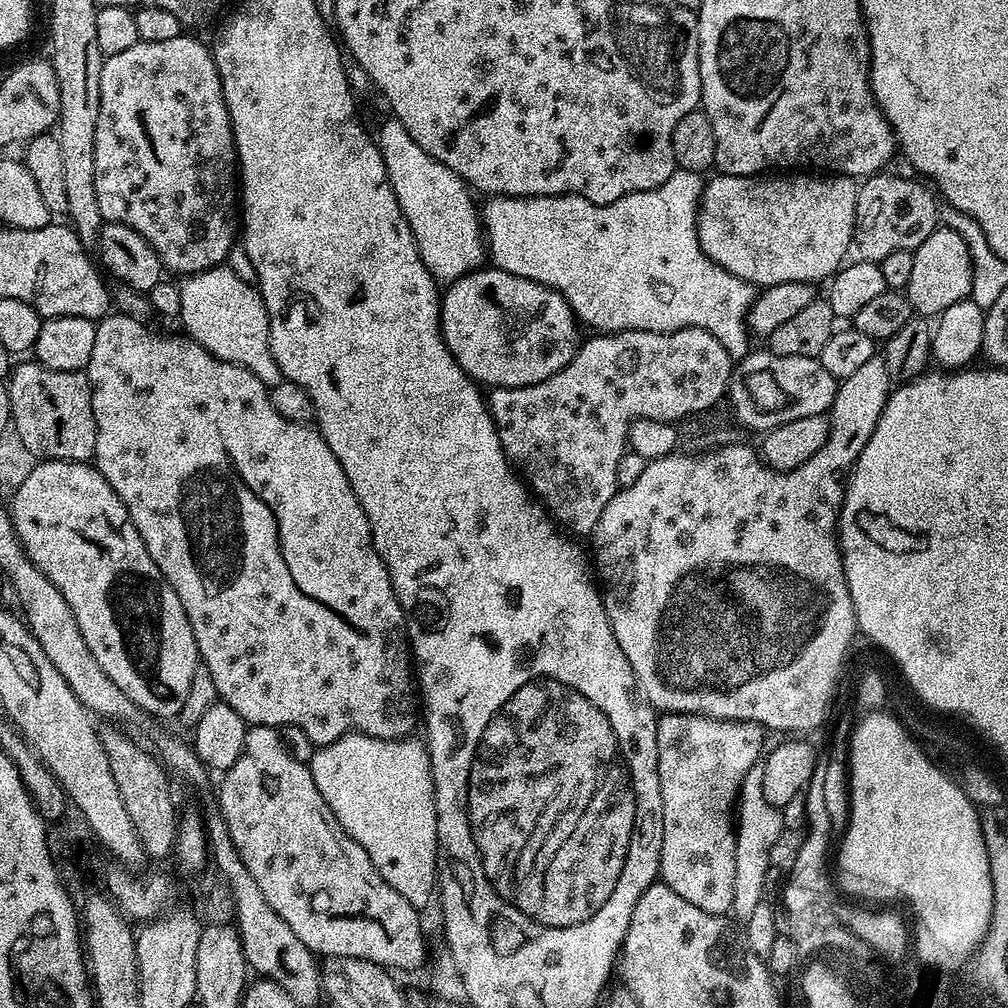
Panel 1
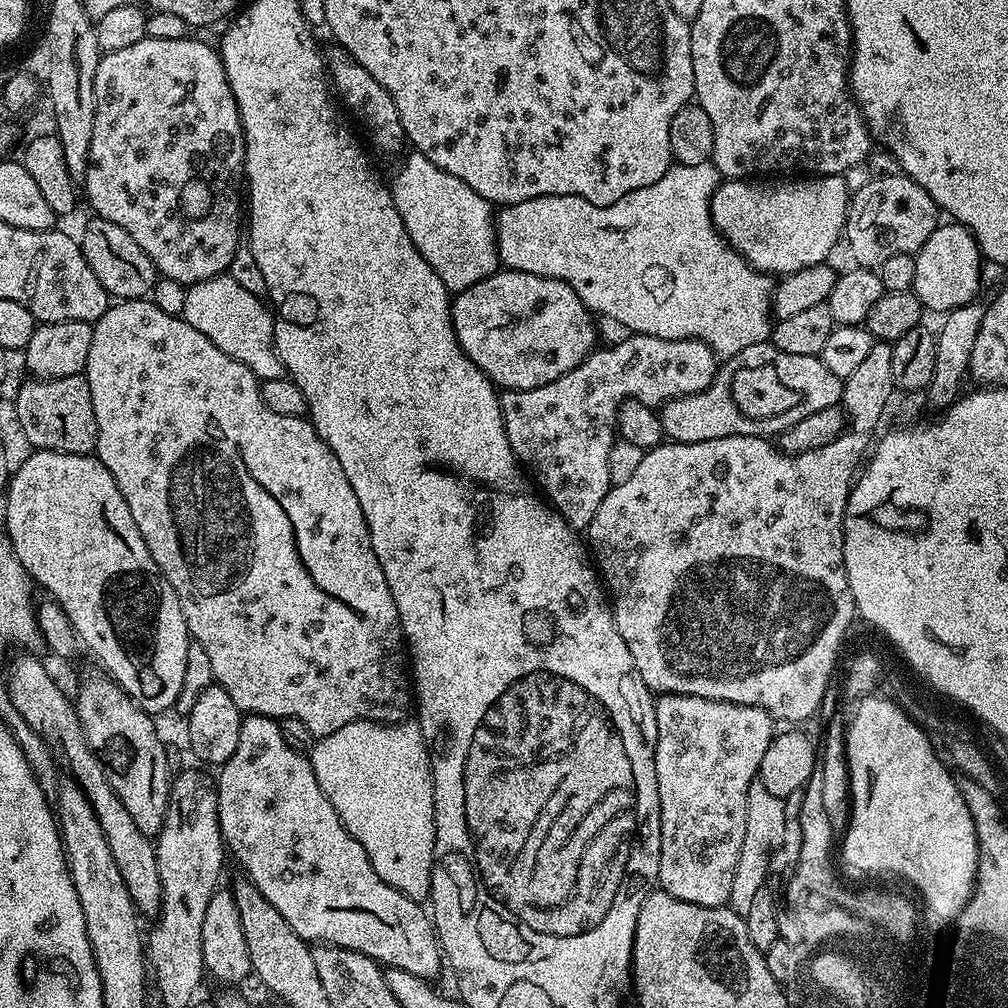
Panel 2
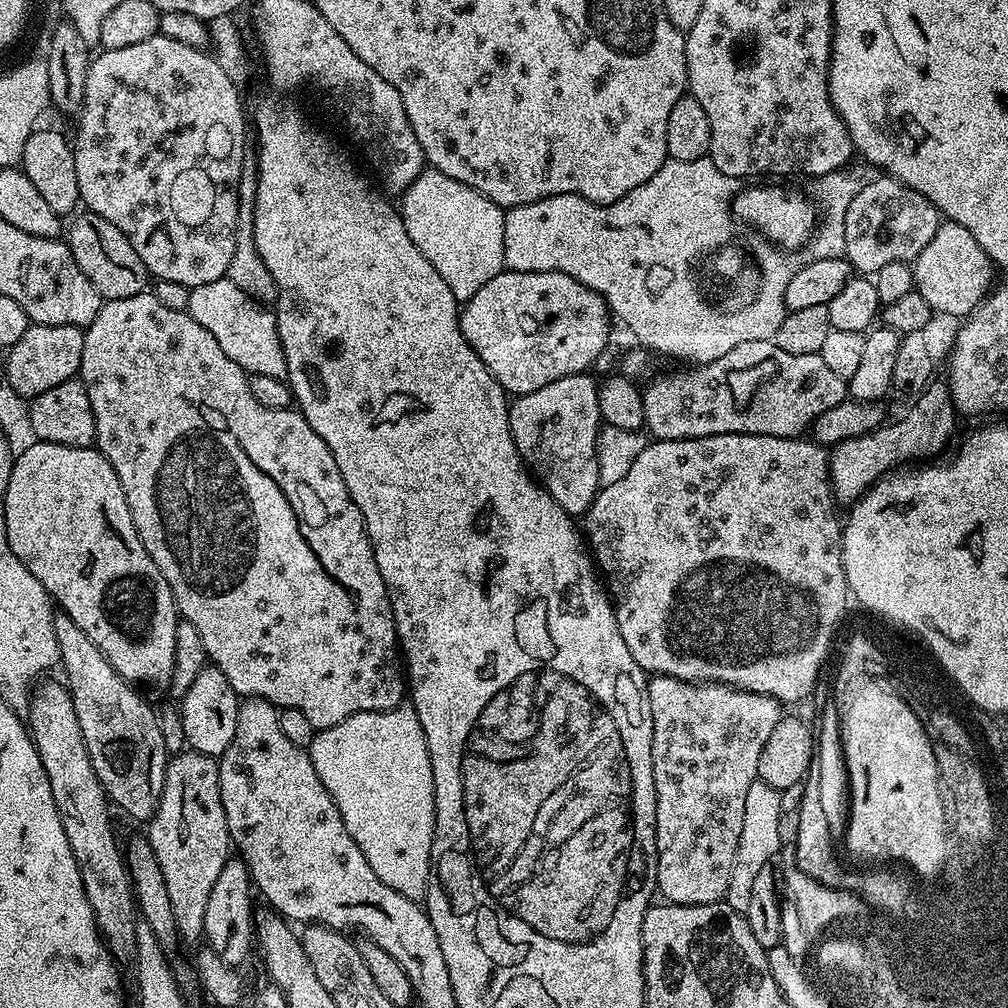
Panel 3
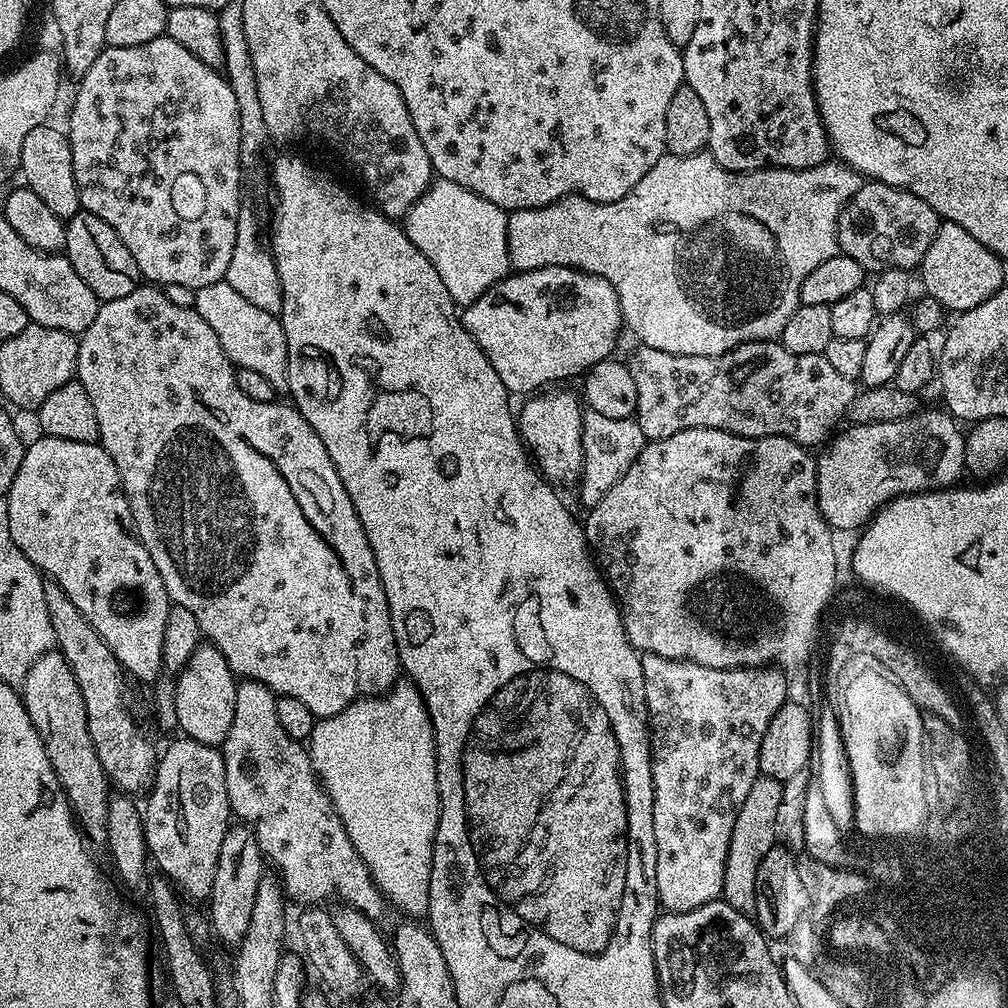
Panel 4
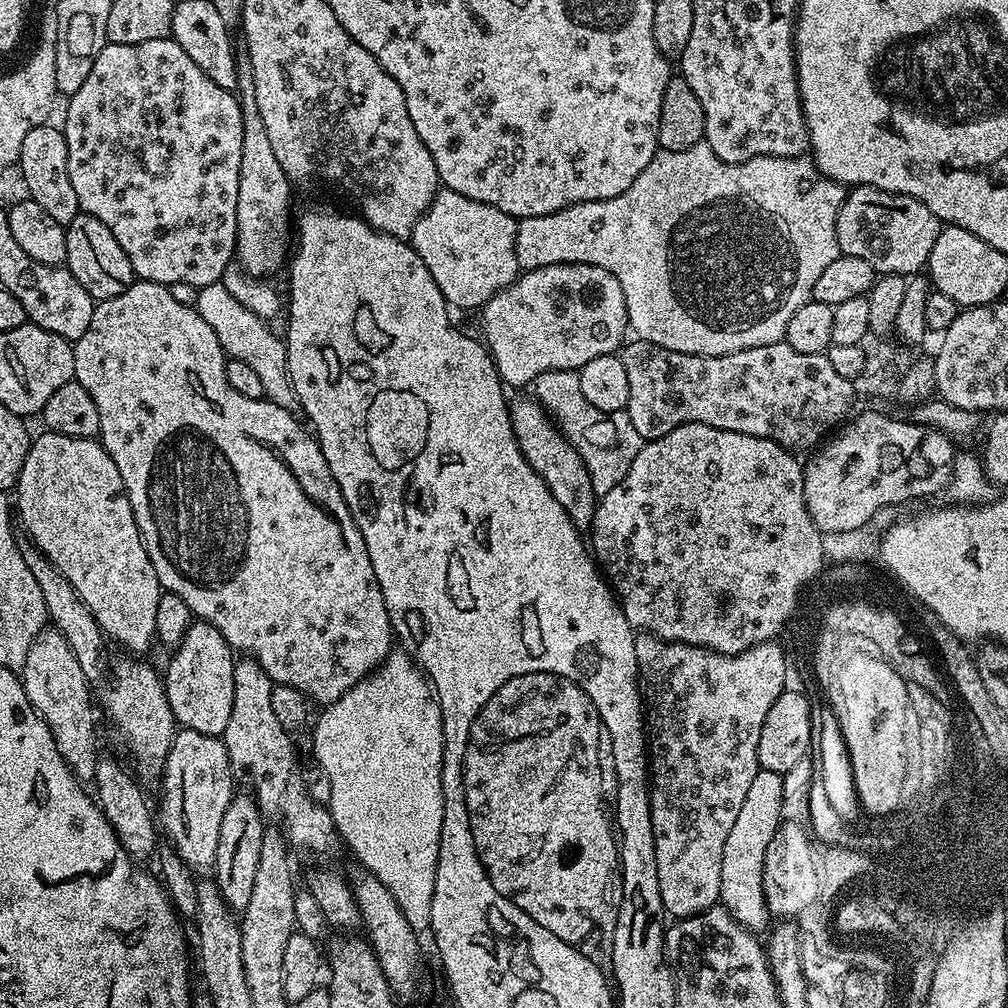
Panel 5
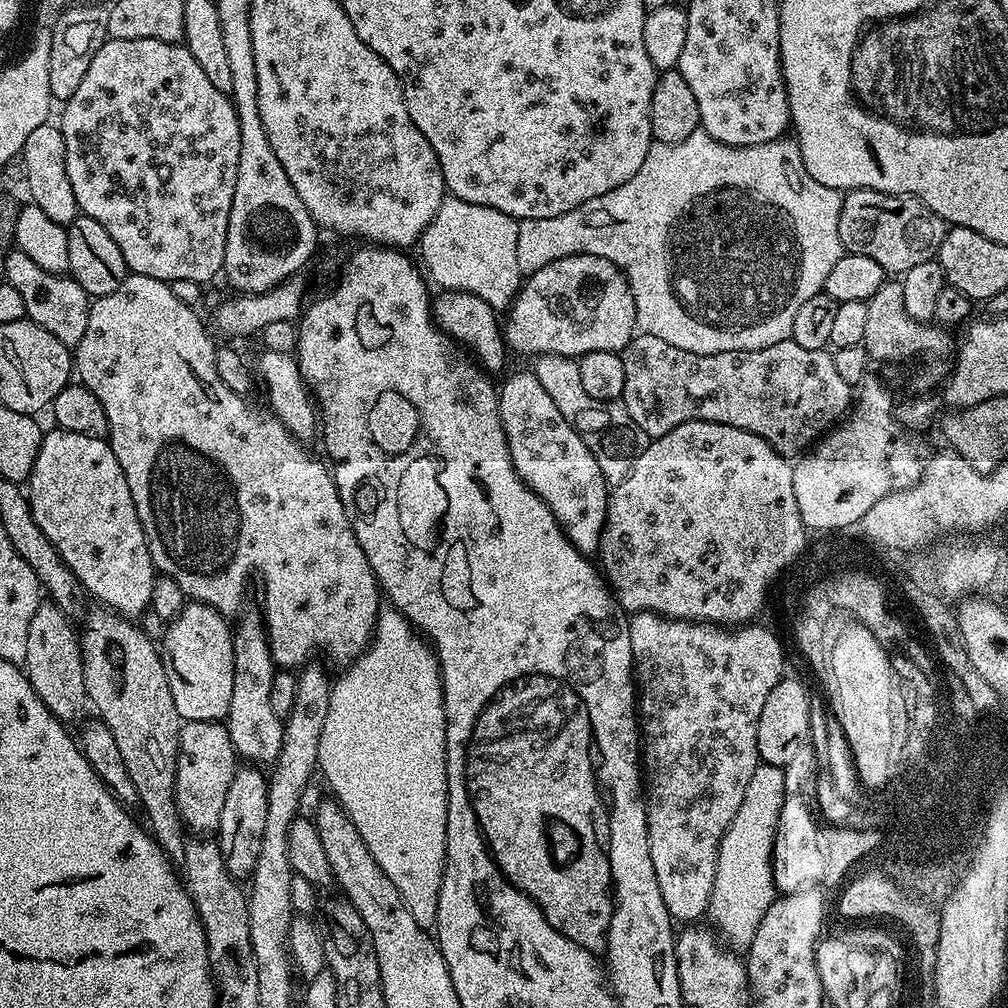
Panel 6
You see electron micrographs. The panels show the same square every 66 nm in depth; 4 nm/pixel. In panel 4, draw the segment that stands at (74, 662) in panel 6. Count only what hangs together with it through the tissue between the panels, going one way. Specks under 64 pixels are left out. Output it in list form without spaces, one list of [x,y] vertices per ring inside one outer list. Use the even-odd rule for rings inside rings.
[[[60,651],[44,652],[36,659],[34,666],[30,666],[18,691],[30,714],[30,722],[34,722],[42,738],[42,746],[46,746],[50,766],[54,766],[54,774],[58,774],[58,782],[64,788],[72,814],[85,837],[93,845],[107,845],[110,781],[102,770],[102,762],[98,762],[94,738],[90,738],[90,726],[86,722],[86,702],[82,698],[82,690],[78,690],[74,670]]]

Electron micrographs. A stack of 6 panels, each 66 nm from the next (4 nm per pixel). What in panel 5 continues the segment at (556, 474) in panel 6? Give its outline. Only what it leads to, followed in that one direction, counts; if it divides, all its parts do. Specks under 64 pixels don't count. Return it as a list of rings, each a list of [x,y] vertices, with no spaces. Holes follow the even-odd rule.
[[[535,398],[513,399],[510,411],[512,429],[526,462],[543,478],[550,494],[554,494],[554,498],[558,498],[562,510],[566,510],[566,514],[570,514],[570,518],[576,523],[577,528],[591,529],[598,497],[578,450],[560,431],[554,423],[553,417],[549,415],[539,400]]]

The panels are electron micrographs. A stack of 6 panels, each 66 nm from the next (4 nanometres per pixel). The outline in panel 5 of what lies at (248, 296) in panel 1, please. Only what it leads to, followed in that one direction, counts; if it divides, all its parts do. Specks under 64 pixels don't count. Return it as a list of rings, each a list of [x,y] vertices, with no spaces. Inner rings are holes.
[[[217,282],[199,289],[196,294],[197,314],[218,334],[225,355],[233,360],[249,364],[261,379],[265,399],[274,402],[282,409],[294,412],[299,409],[297,394],[288,376],[287,343],[264,325],[260,316],[255,316],[249,305],[243,304],[230,294],[224,282]]]

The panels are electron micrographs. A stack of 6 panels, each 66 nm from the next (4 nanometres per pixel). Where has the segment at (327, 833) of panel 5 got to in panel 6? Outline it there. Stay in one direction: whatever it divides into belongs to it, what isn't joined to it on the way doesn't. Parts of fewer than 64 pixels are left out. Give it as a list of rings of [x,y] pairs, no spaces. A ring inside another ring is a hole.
[[[259,615],[239,617],[240,625],[235,625],[232,634],[234,646],[234,682],[236,688],[230,690],[230,710],[226,717],[226,727],[230,742],[237,757],[252,766],[275,765],[282,750],[284,721],[270,706],[270,686],[278,671],[272,660],[268,645],[268,634],[264,621]]]

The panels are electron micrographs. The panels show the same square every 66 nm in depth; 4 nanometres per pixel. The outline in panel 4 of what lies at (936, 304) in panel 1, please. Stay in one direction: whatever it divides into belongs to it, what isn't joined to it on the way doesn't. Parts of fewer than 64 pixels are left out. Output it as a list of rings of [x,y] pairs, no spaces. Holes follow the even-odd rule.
[[[944,222],[934,234],[934,242],[930,242],[930,250],[926,250],[924,261],[918,269],[918,276],[920,275],[924,279],[923,291],[927,295],[933,296],[949,313],[959,314],[986,302],[986,298],[990,298],[1005,287],[1004,264],[1005,261],[990,250],[986,250],[986,246],[982,246],[982,242],[978,242],[978,238],[974,238],[974,234],[966,234],[966,230],[962,230],[962,226]]]

